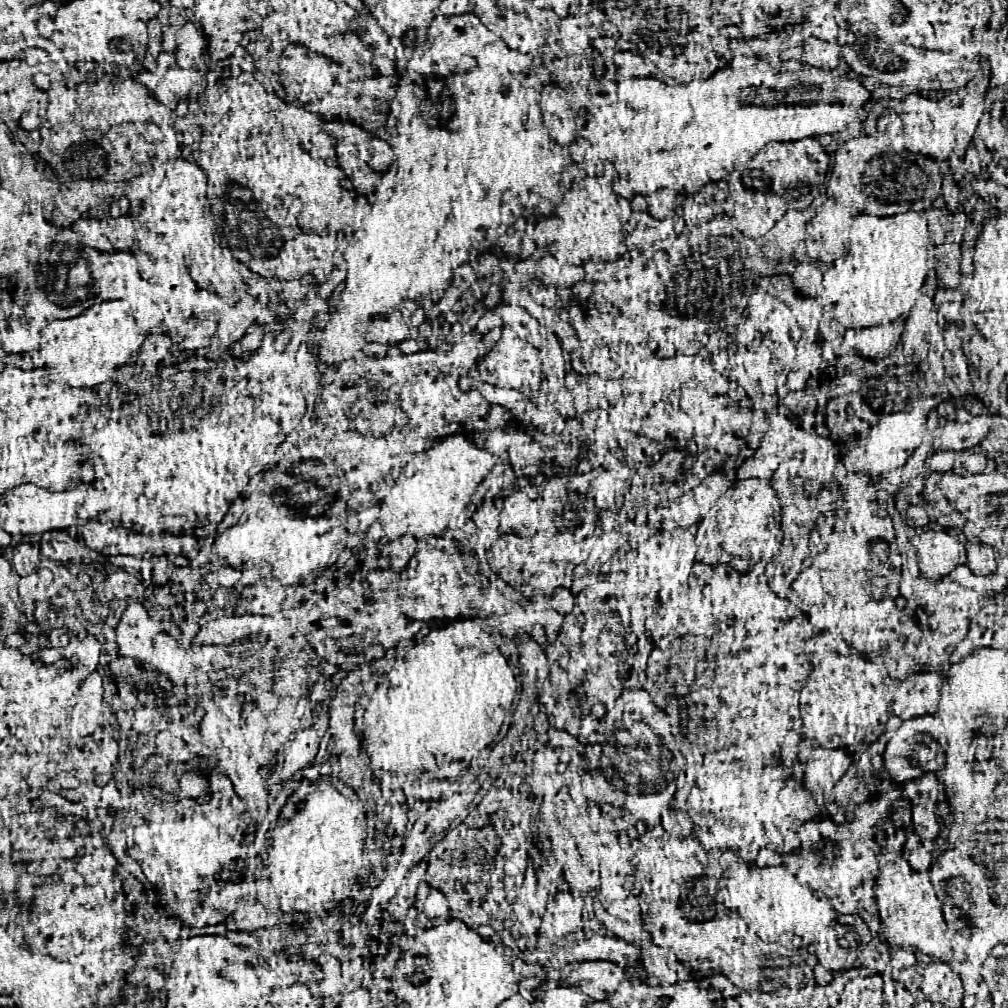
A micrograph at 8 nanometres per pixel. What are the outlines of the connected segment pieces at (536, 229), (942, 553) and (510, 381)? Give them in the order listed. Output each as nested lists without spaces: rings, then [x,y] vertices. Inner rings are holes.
[[[615,172],[603,174],[603,176],[585,176],[583,182],[575,184],[563,198],[559,208],[555,210],[553,216],[543,218],[529,230],[529,240],[545,250],[549,256],[553,256],[559,264],[565,266],[581,266],[587,260],[615,260],[627,252],[625,244],[625,234],[623,234],[623,224],[619,218],[619,204],[617,204],[617,192],[613,188],[615,184]]]
[[[923,530],[921,536],[913,540],[913,554],[925,580],[941,580],[957,566],[957,542],[943,530]]]
[[[501,330],[501,338],[495,344],[495,348],[491,348],[491,352],[487,352],[487,356],[483,356],[483,360],[479,360],[477,374],[479,374],[479,380],[481,382],[489,382],[489,384],[499,386],[499,388],[515,390],[515,392],[521,392],[521,394],[533,398],[533,396],[537,396],[539,386],[541,386],[539,350],[531,348],[515,332]]]

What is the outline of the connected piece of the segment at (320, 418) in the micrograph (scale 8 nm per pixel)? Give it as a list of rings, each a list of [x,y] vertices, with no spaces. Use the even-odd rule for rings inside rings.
[[[487,310],[477,322],[475,332],[459,336],[449,352],[423,350],[415,354],[401,354],[397,346],[389,346],[389,352],[385,356],[385,370],[383,360],[361,358],[363,354],[357,354],[337,364],[335,376],[323,388],[323,394],[319,398],[309,442],[315,446],[323,446],[335,458],[339,468],[343,468],[349,484],[355,486],[353,490],[357,492],[351,492],[349,500],[355,512],[379,504],[413,454],[427,450],[435,440],[447,434],[463,432],[469,420],[485,416],[489,408],[487,402],[483,402],[477,390],[463,392],[457,386],[457,380],[469,374],[469,370],[479,360],[479,344],[485,332],[501,326],[503,320],[499,318],[499,314],[495,310]],[[375,386],[379,386],[379,392],[387,392],[391,386],[399,386],[399,420],[395,426],[389,428],[389,432],[383,438],[367,438],[357,434],[355,430],[351,430],[347,418],[353,400],[369,390],[375,390]]]

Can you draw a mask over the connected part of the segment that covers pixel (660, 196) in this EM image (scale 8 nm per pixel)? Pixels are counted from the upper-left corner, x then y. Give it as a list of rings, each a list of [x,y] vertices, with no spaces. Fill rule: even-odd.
[[[657,190],[647,196],[649,202],[649,212],[655,218],[669,218],[675,214],[675,192],[673,190]]]

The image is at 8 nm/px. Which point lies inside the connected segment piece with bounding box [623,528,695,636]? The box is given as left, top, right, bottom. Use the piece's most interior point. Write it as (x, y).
(663, 561)

